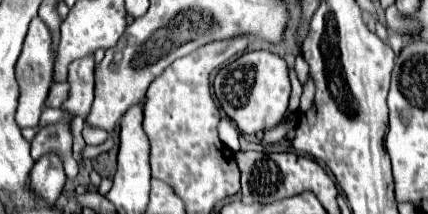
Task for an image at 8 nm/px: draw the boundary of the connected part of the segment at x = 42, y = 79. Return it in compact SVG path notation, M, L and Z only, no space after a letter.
M34 17L28 29L28 35L24 39L24 47L22 53L18 57L18 65L16 65L16 81L20 87L20 99L18 99L18 111L16 111L16 123L20 127L34 127L38 125L48 89L52 85L52 71L54 71L54 53L52 53L52 37L48 27L44 25L44 21L40 21L40 17Z

